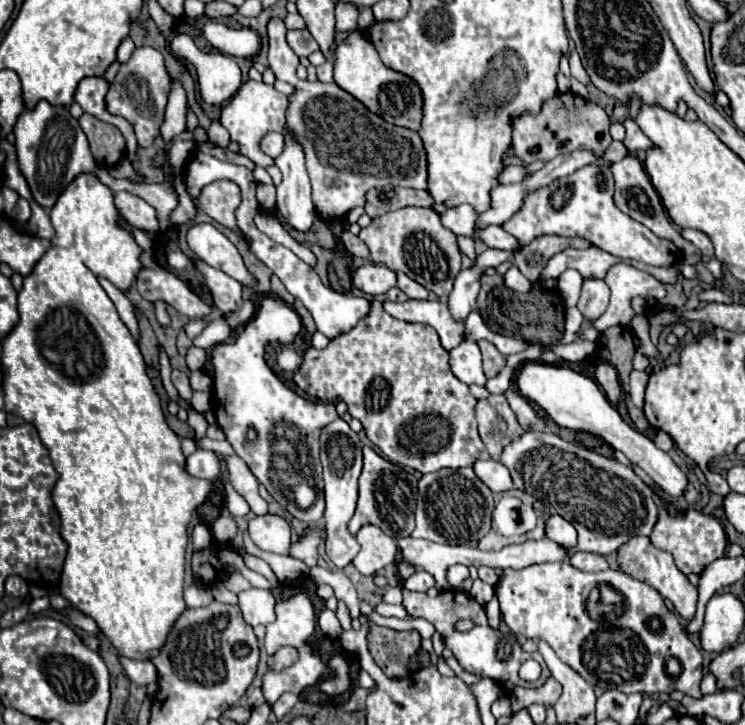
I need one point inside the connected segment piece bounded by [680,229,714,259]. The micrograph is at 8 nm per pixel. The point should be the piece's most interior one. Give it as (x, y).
(697, 238)

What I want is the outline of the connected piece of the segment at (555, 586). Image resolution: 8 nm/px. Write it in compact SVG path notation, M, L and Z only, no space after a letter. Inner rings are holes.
M558 561L558 563L530 565L520 571L506 569L502 573L500 585L496 587L496 593L498 593L498 601L500 601L500 611L502 611L504 621L512 633L524 635L526 639L532 639L536 643L540 639L548 641L548 645L556 651L556 655L564 663L568 663L574 671L578 671L590 685L600 687L600 689L618 689L624 693L646 693L646 695L682 691L684 695L700 699L700 695L702 695L700 681L704 677L702 655L696 649L696 645L688 639L688 635L684 633L678 619L668 611L662 595L656 589L652 589L650 585L646 585L622 571L606 569L600 573L584 573L584 571L578 571L576 567L572 567L568 561ZM600 583L612 585L624 597L624 609L612 621L610 619L596 621L590 617L590 613L586 609L590 591L594 587L598 587ZM604 655L608 655L608 659L610 659L610 665L612 665L610 673L608 671L604 673L598 669ZM670 657L676 657L682 665L682 673L678 677L670 677L666 673L666 659L670 659Z

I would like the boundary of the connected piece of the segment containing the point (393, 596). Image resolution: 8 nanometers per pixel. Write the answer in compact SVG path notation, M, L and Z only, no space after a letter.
M398 585L396 587L386 587L384 593L382 593L382 601L400 605L402 603L402 587L398 587Z

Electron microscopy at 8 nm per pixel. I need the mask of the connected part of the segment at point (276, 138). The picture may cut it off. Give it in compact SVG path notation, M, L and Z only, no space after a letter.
M268 133L268 135L264 135L264 139L260 141L260 149L266 155L270 155L270 157L280 155L280 151L284 149L284 135L282 133Z

